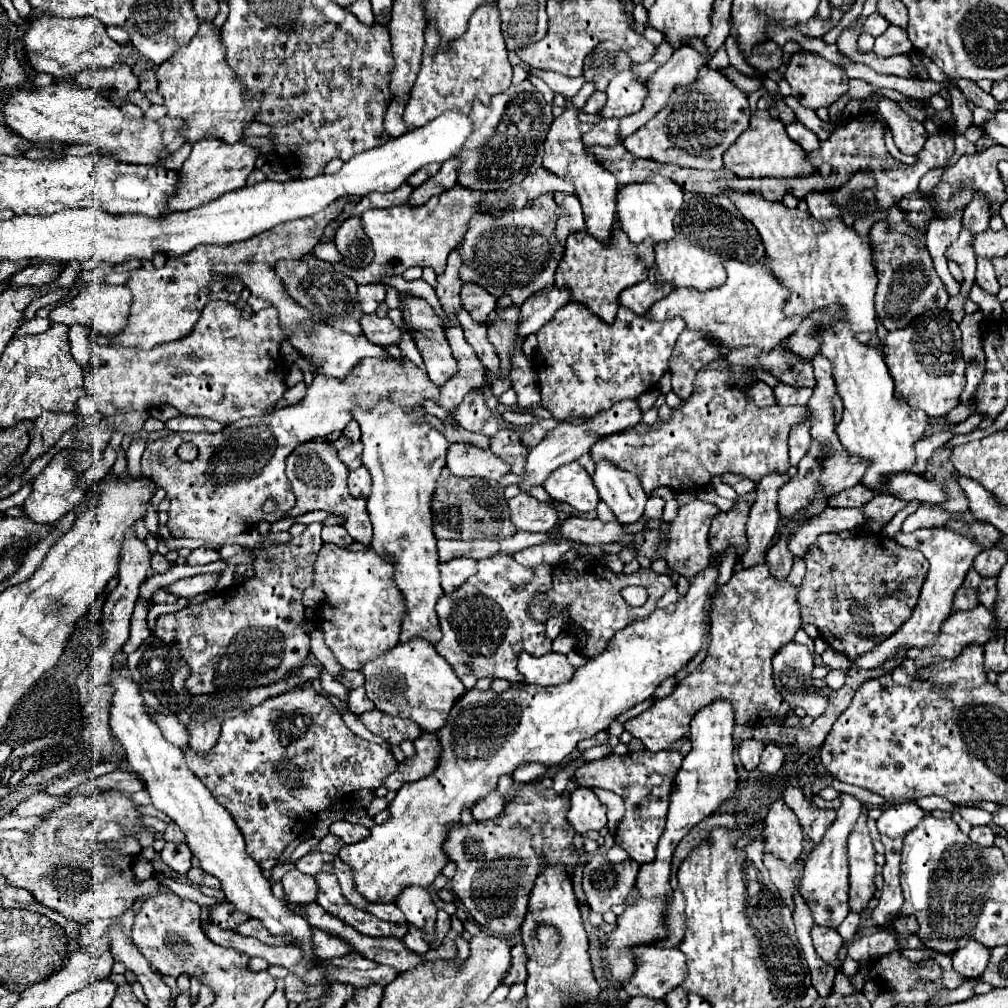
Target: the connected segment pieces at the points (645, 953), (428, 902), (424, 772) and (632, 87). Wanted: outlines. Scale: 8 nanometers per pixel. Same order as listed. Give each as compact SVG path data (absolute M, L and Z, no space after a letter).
M636 946L632 956L636 968L622 984L628 996L664 998L652 994L668 994L686 978L686 956L678 948Z
M404 888L404 892L396 898L396 906L404 912L406 920L426 932L424 940L432 944L434 938L434 922L436 922L436 906L424 888Z
M422 732L422 736L414 742L414 746L416 746L416 756L398 764L396 772L392 772L392 776L388 776L382 782L384 788L398 790L402 784L420 780L422 776L428 776L434 772L436 760L440 756L440 744L438 744L436 734Z
M628 68L624 72L618 72L608 88L606 88L606 96L608 102L606 106L600 110L600 114L604 118L624 118L630 116L634 112L638 112L644 104L648 90L646 90L646 82L634 76L634 70Z

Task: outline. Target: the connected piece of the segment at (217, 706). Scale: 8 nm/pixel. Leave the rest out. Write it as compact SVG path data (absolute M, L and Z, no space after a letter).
M306 658L304 660L304 666L302 670L296 674L296 676L290 676L282 682L276 682L276 684L270 684L270 686L264 686L264 688L254 688L254 690L240 690L240 692L232 692L230 696L224 696L224 694L206 694L206 696L194 696L192 698L192 704L188 708L184 708L182 712L178 712L178 720L186 726L188 734L190 734L190 740L188 740L188 746L192 750L198 752L198 756L206 756L210 752L210 748L214 748L218 736L220 736L220 722L224 718L230 718L230 716L238 716L240 712L260 704L262 700L266 700L268 696L276 696L280 692L286 692L290 688L296 688L296 686L310 686L310 682L314 678L318 678L320 674L320 668L322 664L316 660L316 658Z

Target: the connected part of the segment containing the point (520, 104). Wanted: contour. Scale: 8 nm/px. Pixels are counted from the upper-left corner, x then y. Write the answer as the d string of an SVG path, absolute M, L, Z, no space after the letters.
M530 80L512 84L508 90L492 96L488 106L476 100L470 116L474 122L474 134L456 154L456 158L460 158L460 184L482 192L508 190L522 184L528 172L536 172L540 168L544 140L554 116L552 106L544 102L544 96Z

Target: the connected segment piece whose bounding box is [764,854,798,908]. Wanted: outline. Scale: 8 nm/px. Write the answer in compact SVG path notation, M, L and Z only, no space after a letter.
M772 854L764 856L764 864L770 870L770 878L784 896L784 902L788 908L792 908L792 888L794 888L794 878L798 876L798 864L792 864L790 868L782 866L778 858L772 858Z

